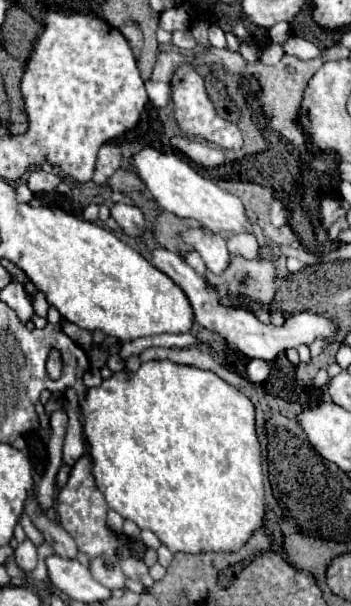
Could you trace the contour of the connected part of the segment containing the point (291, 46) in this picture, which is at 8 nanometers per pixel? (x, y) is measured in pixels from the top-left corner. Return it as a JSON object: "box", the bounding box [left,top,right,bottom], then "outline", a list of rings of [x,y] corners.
{"box":[282,37,326,61],"outline":[[[290,37],[282,47],[284,47],[284,53],[294,55],[298,59],[306,59],[306,61],[308,59],[316,59],[318,55],[322,55],[326,51],[324,47],[316,47],[314,43],[306,41],[302,37]]]}

